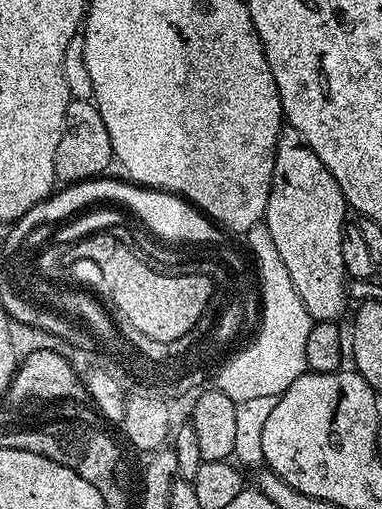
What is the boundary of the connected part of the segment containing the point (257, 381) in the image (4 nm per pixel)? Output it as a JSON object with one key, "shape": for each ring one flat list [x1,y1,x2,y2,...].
{"shape":[[264,222,253,225,246,231,248,246,252,250,260,280,260,330,254,340,236,356,231,355,217,371,219,390,229,399,240,403,251,398,282,394,293,380,307,371,307,342,313,319,303,302,299,300,288,268,273,243,272,234]]}

